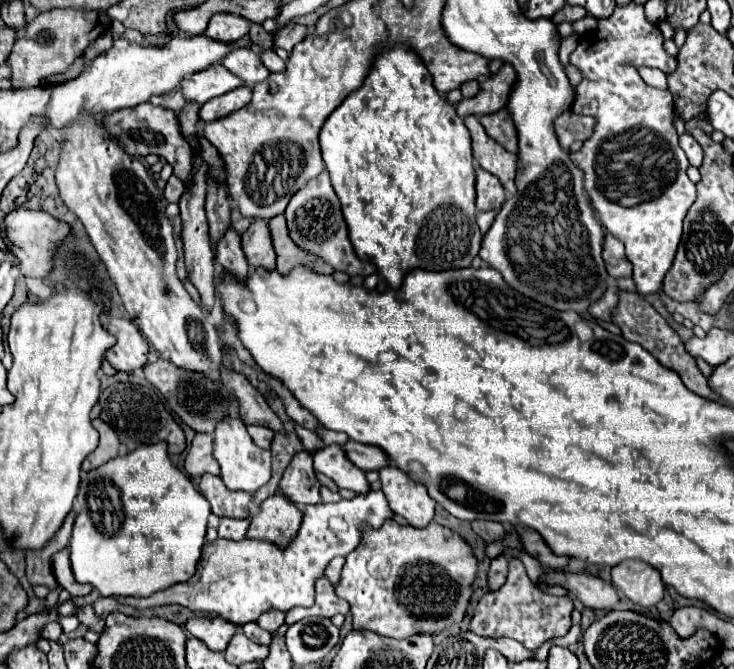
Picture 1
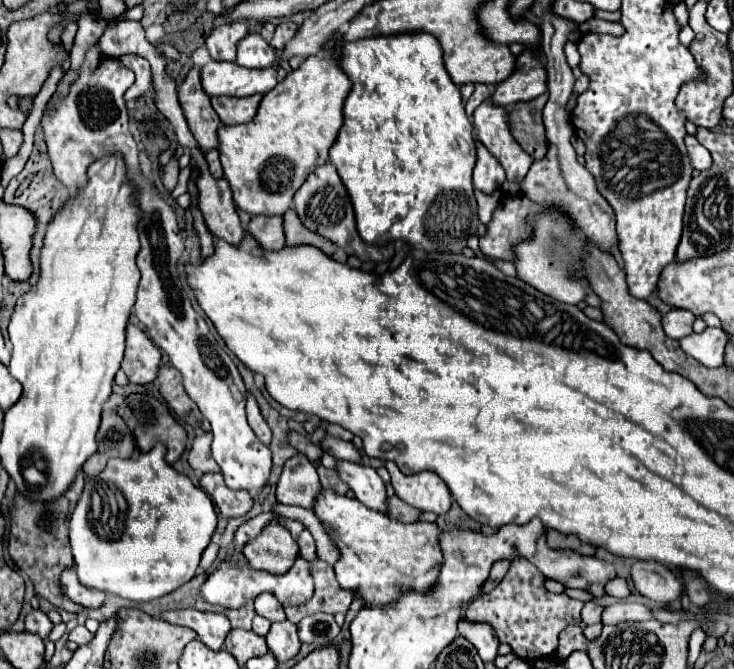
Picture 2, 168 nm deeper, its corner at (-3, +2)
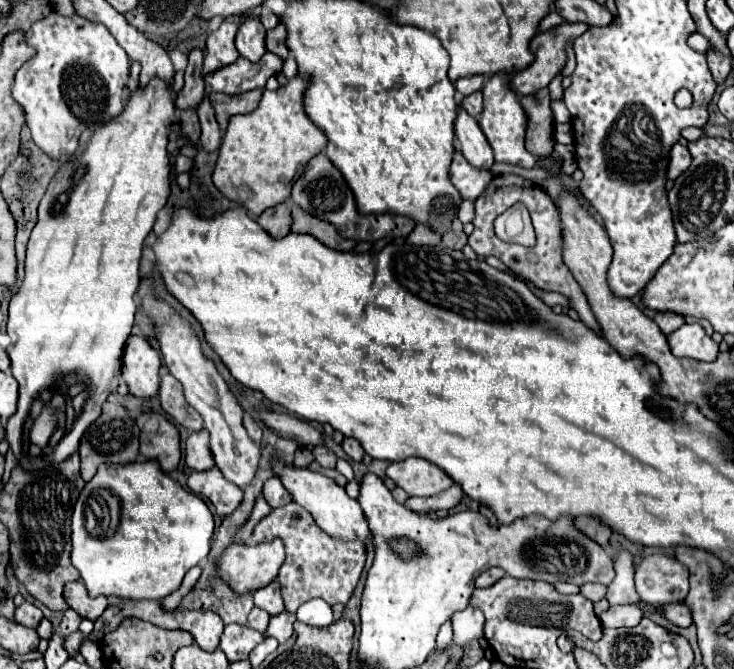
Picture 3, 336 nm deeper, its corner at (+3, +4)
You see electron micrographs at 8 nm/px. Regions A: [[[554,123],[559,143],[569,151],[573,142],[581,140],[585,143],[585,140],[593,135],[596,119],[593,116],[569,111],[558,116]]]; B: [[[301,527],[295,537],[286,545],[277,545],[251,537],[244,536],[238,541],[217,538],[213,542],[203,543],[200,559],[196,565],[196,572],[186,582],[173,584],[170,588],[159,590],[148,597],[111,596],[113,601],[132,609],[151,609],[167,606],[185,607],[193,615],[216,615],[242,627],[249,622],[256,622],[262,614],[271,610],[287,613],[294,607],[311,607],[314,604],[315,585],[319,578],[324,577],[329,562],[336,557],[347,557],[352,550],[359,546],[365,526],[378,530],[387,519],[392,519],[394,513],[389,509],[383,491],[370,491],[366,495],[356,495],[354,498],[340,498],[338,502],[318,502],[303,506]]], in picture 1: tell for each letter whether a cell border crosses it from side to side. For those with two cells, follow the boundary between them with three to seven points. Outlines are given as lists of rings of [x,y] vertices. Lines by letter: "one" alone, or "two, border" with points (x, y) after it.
A: one
B: one

